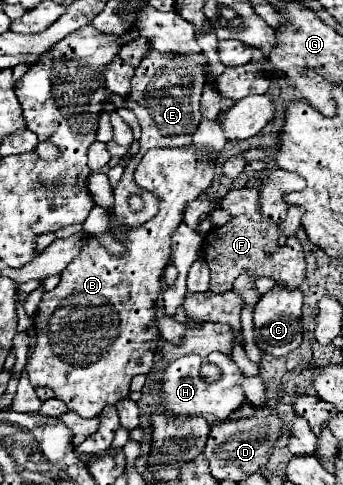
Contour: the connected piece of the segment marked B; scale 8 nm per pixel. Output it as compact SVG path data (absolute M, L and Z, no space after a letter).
M194 145L178 149L150 149L138 165L138 187L154 193L160 201L156 217L142 223L140 227L122 229L122 223L116 221L110 213L110 231L112 235L126 245L126 251L116 259L106 247L98 241L96 235L90 237L90 245L62 271L62 281L56 289L44 293L38 311L34 315L36 347L28 357L28 379L32 385L50 387L56 393L56 399L64 401L70 411L76 411L80 417L96 417L106 405L116 405L128 397L128 385L134 375L150 373L154 367L154 349L158 349L160 333L154 329L154 305L160 295L160 279L164 267L170 259L172 235L184 219L184 209L190 201L206 193L214 179L218 157L212 157L208 151L196 153Z

